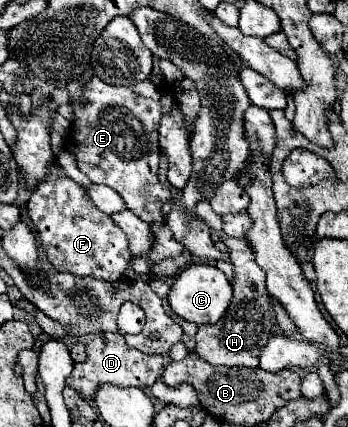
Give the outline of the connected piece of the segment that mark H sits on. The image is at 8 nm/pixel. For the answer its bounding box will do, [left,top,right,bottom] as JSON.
[195,200,273,368]

